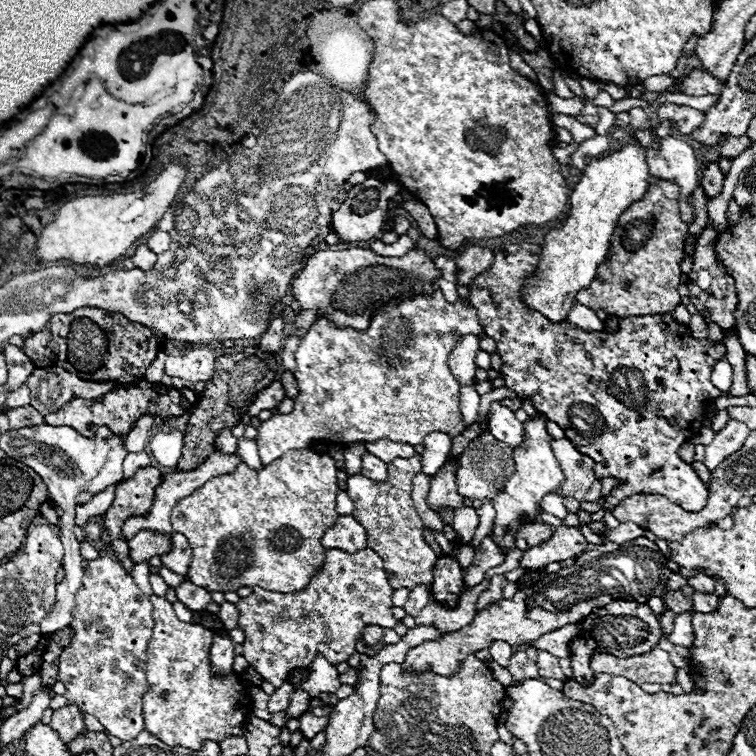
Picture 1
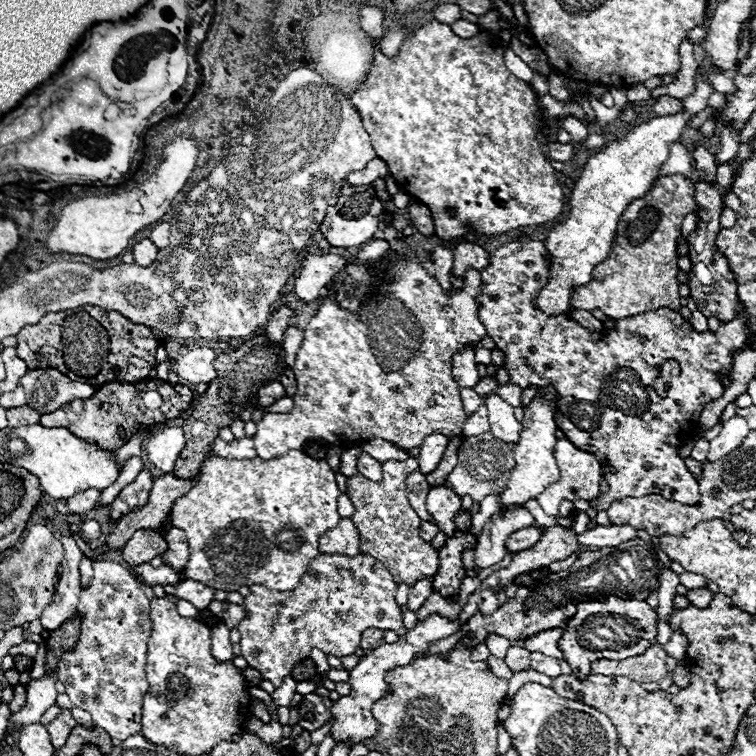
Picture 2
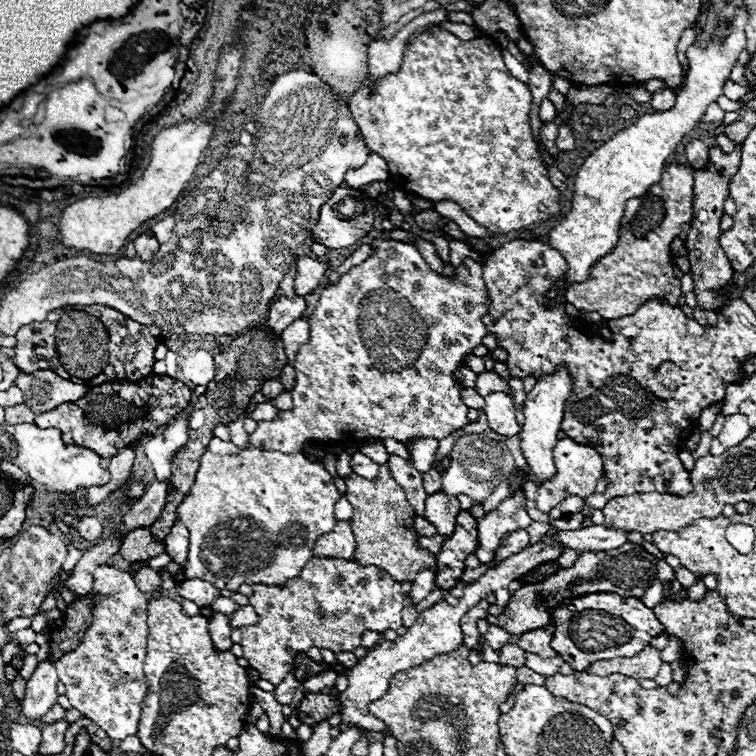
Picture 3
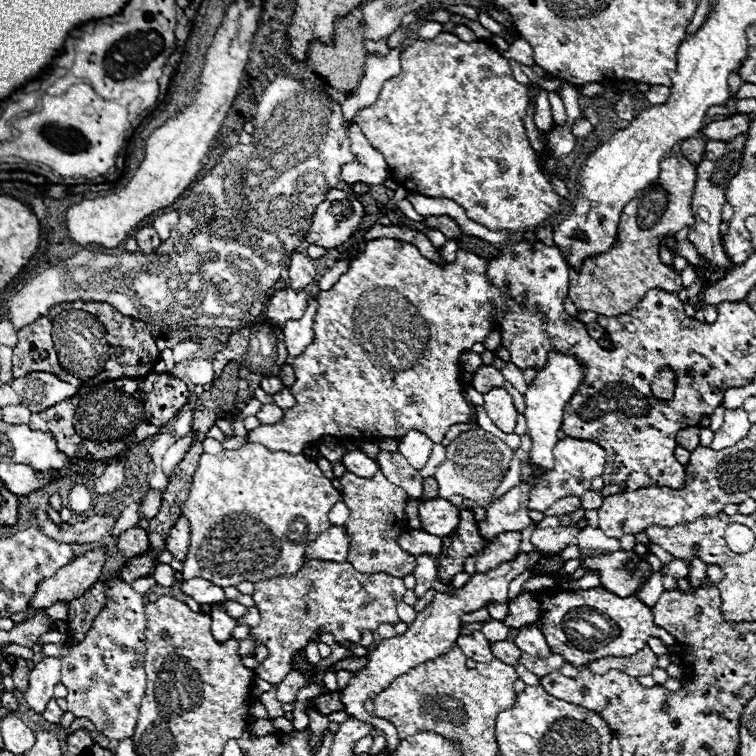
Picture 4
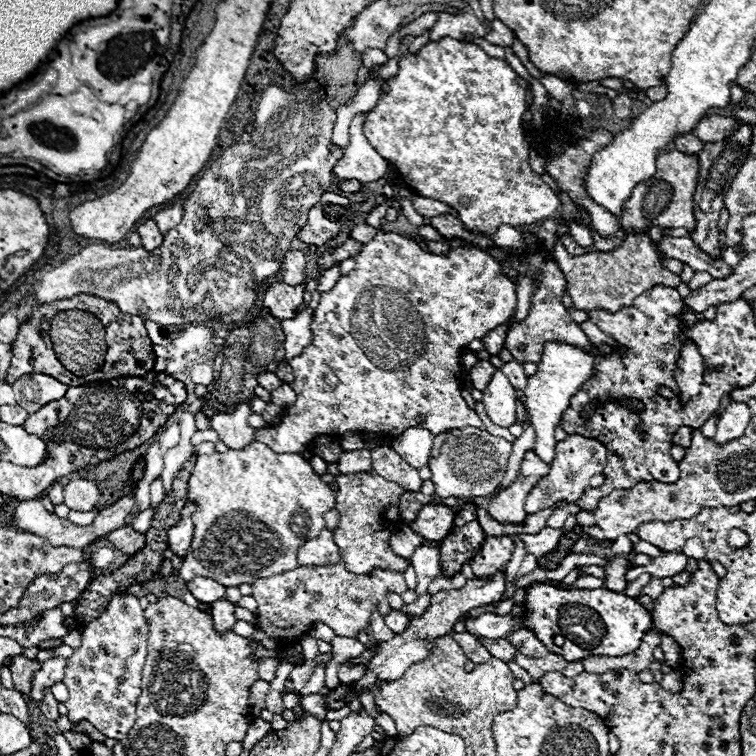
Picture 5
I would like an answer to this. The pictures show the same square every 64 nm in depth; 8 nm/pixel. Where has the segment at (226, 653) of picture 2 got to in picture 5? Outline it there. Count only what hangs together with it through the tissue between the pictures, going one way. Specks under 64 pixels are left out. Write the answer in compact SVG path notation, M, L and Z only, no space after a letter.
M218 600L212 604L212 620L214 620L214 630L216 632L228 632L232 630L232 626L236 624L236 618L234 618L234 604L228 602L228 600Z

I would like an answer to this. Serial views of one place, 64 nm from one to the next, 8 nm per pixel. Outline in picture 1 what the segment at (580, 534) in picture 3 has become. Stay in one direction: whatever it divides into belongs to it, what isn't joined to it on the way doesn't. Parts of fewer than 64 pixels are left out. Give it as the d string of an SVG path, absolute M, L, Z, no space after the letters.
M626 522L626 524L620 524L618 528L614 528L614 530L610 530L606 536L602 536L606 542L608 540L612 540L612 542L616 542L616 544L624 544L624 542L630 542L630 540L636 540L636 538L640 538L640 536L644 536L646 534L646 530L642 528L642 526L638 526L638 524L634 524L634 522Z

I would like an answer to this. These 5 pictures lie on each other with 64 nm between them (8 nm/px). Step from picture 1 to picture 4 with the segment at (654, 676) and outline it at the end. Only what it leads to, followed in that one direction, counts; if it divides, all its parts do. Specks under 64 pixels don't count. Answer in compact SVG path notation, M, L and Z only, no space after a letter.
M644 646L634 658L602 658L598 662L590 662L588 668L594 674L606 674L610 670L620 670L630 676L650 676L652 670L656 668L658 656L650 650L650 646Z

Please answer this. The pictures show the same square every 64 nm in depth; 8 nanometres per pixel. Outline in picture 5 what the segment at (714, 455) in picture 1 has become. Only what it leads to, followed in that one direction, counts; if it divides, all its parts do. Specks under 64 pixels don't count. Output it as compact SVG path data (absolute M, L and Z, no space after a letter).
M738 402L738 404L730 404L726 408L726 412L722 414L720 422L718 422L718 428L716 428L716 434L714 434L714 442L716 444L728 444L732 442L734 438L740 438L746 430L750 422L750 410L744 402Z

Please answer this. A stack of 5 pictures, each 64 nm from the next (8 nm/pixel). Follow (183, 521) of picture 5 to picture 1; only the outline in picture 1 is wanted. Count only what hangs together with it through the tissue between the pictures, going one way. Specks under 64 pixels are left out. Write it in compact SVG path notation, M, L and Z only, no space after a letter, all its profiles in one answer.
M172 532L170 536L172 536L172 550L168 554L162 554L162 564L168 570L186 576L190 570L190 562L192 562L192 548L184 534Z

